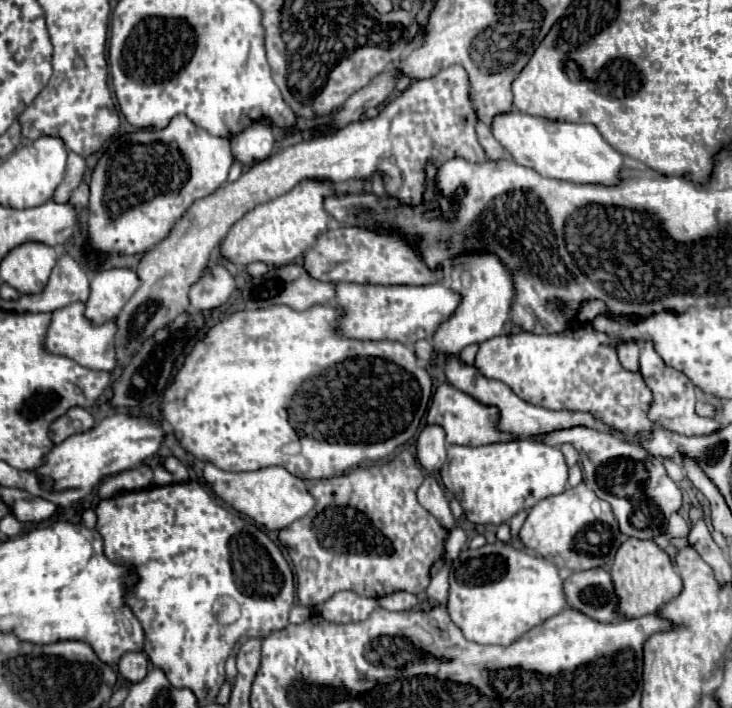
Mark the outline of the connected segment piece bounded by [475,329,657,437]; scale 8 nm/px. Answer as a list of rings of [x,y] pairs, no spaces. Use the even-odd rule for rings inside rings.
[[[593,329],[575,331],[571,335],[533,335],[509,333],[487,339],[479,345],[475,367],[511,387],[523,401],[545,409],[587,411],[621,431],[627,437],[647,437],[657,425],[647,419],[651,391],[639,373],[629,373],[617,359],[617,349],[607,345],[607,335]]]

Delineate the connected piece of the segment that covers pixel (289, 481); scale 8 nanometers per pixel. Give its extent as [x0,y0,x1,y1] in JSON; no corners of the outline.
[203,463,315,531]

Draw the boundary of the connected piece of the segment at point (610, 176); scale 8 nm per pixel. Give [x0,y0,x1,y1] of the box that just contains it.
[491,111,623,185]

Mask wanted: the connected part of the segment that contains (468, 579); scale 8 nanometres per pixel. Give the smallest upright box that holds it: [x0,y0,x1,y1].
[447,541,565,645]

